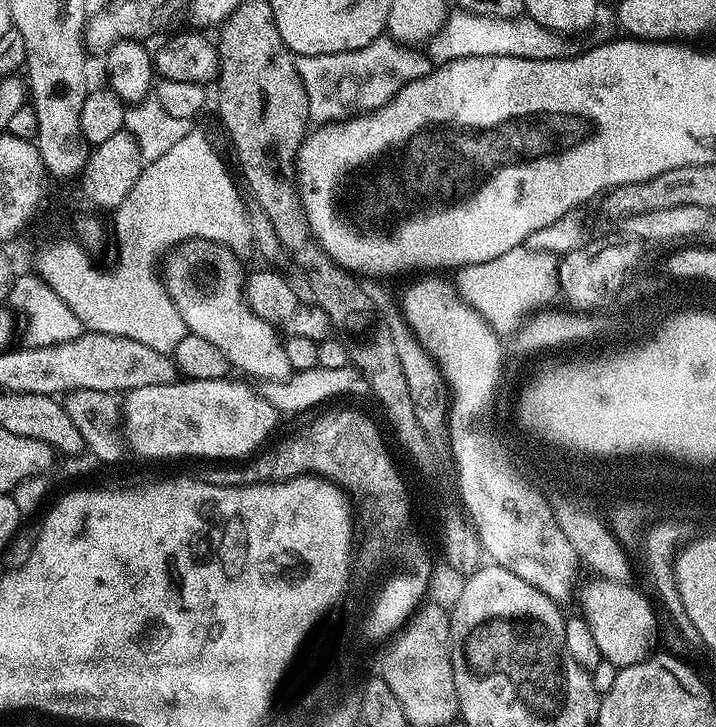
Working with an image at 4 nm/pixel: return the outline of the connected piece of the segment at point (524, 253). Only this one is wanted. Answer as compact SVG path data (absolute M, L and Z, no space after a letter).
M525 245L500 254L489 262L464 265L457 271L456 285L460 296L495 330L496 334L506 338L513 337L530 315L537 313L558 294L557 261L547 253L530 251Z

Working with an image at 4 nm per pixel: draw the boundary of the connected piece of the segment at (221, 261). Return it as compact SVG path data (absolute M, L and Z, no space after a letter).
M189 241L171 253L162 279L178 314L182 314L185 329L218 346L235 371L245 372L240 373L245 377L257 376L260 382L287 380L293 370L286 358L284 340L273 325L258 318L245 304L237 260L222 246Z

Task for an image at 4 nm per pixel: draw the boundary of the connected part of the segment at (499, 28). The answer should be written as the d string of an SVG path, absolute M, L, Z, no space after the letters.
M452 10L447 13L447 20L437 35L427 43L426 55L433 65L448 64L458 58L475 56L517 56L531 60L554 60L565 55L565 41L526 14L514 18L486 18Z

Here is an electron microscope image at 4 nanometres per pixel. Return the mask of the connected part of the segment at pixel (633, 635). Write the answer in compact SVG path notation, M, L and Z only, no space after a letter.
M592 578L580 592L579 611L598 642L598 650L617 669L645 660L653 651L652 639L656 636L656 616L647 598L630 585L618 580Z

